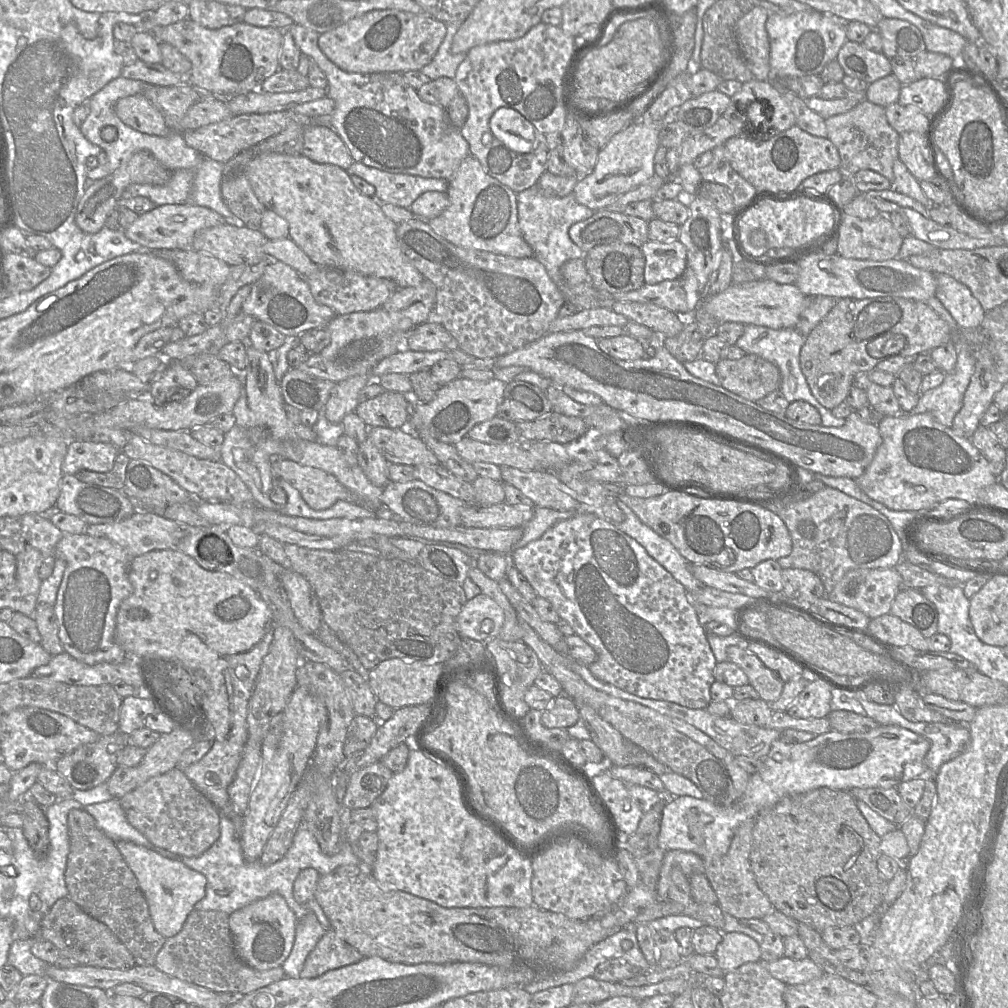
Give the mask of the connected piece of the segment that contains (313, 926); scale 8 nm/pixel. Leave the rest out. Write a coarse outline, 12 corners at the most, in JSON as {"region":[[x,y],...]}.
{"region":[[311,911],[297,921],[293,947],[281,965],[300,977],[307,956],[326,929]]}

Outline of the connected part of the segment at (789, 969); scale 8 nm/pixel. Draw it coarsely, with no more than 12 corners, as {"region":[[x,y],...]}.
{"region":[[809,957],[760,962],[786,985],[804,984],[824,974]]}

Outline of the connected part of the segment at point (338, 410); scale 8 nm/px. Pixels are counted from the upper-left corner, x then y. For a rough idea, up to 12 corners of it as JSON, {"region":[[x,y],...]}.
{"region":[[369,373],[336,383],[324,409],[332,423],[356,412]]}

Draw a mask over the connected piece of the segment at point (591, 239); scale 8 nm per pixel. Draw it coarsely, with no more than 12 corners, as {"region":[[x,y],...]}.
{"region":[[601,209],[568,234],[584,252],[612,242],[640,248],[648,222]]}

